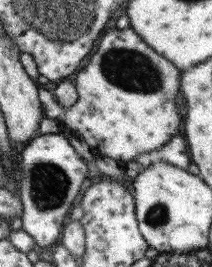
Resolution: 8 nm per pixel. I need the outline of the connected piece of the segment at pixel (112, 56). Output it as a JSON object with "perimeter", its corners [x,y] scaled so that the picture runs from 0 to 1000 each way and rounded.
{"perimeter":[[[608,101],[571,112],[524,105],[481,127],[458,191],[420,213],[401,251],[358,266],[344,318],[363,371],[344,393],[288,401],[245,348],[184,315],[175,337],[193,341],[193,386],[212,386],[226,446],[264,449],[288,476],[373,502],[443,581],[524,588],[575,618],[632,599],[656,569],[736,562],[792,532],[811,506],[858,498],[863,416],[825,386],[830,363],[854,356],[840,341],[849,266],[788,221],[722,195]]]}

